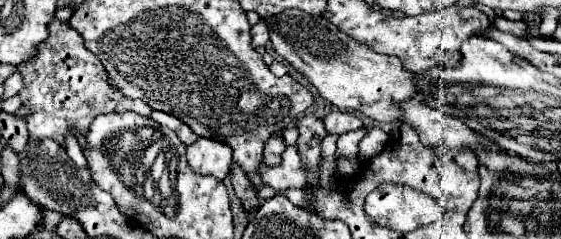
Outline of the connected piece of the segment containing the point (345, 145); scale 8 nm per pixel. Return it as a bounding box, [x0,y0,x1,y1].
[338,128,366,158]

